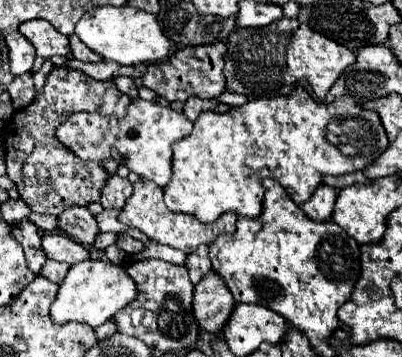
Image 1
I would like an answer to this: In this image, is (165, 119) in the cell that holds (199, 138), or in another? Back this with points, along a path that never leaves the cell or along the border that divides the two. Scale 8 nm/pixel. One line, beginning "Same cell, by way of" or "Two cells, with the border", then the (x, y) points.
Two cells, with the border (163, 188), (167, 186), (168, 181), (171, 181), (173, 144), (178, 139), (188, 136), (192, 132), (194, 123)

